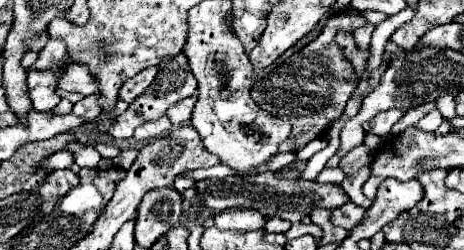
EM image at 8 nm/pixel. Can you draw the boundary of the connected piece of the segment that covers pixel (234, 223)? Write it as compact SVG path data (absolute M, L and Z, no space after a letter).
M228 210L214 218L216 226L220 230L238 230L238 232L250 232L250 230L262 230L266 220L256 210Z

